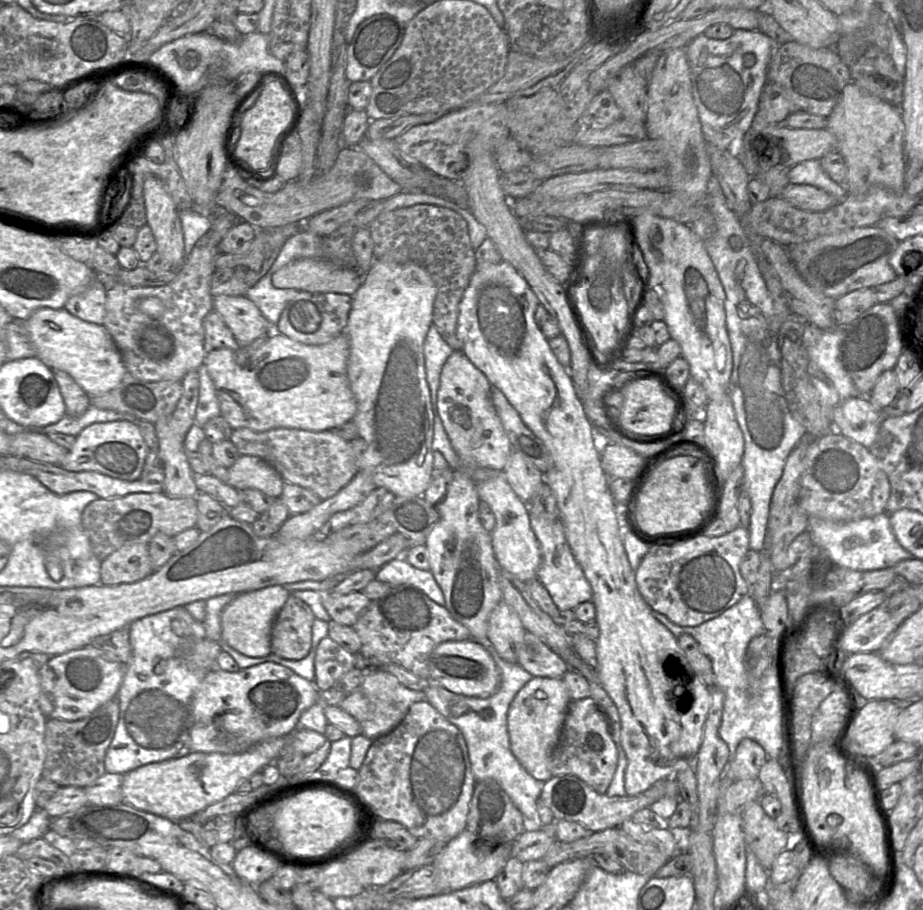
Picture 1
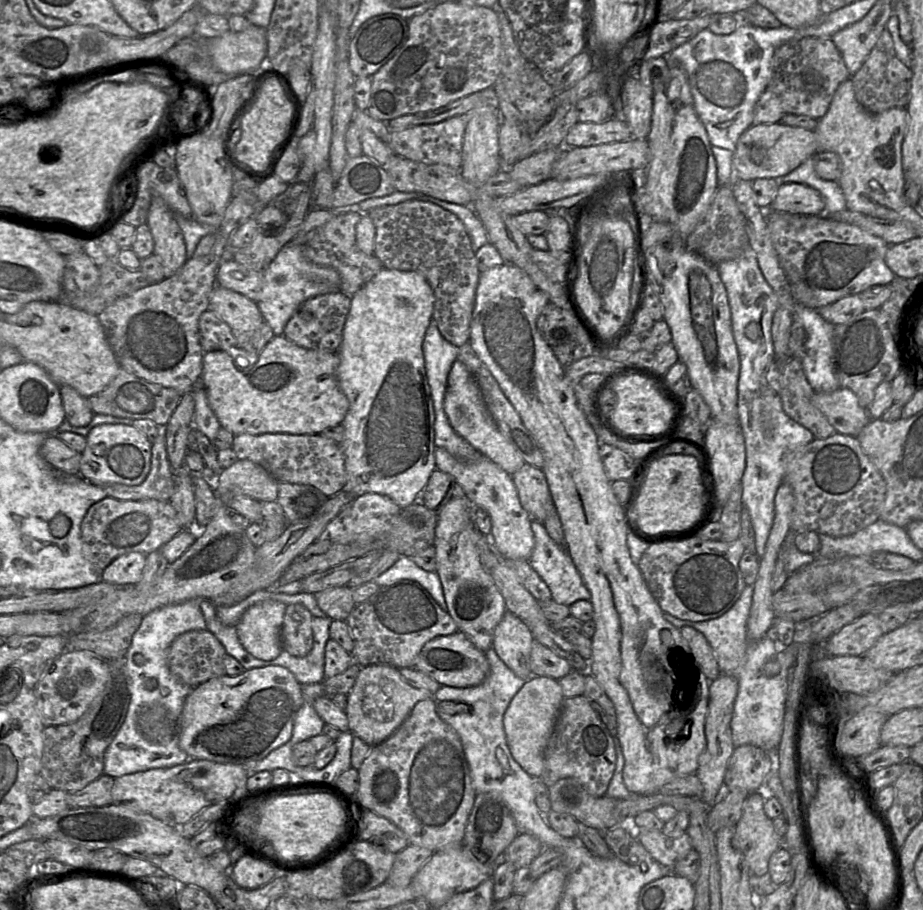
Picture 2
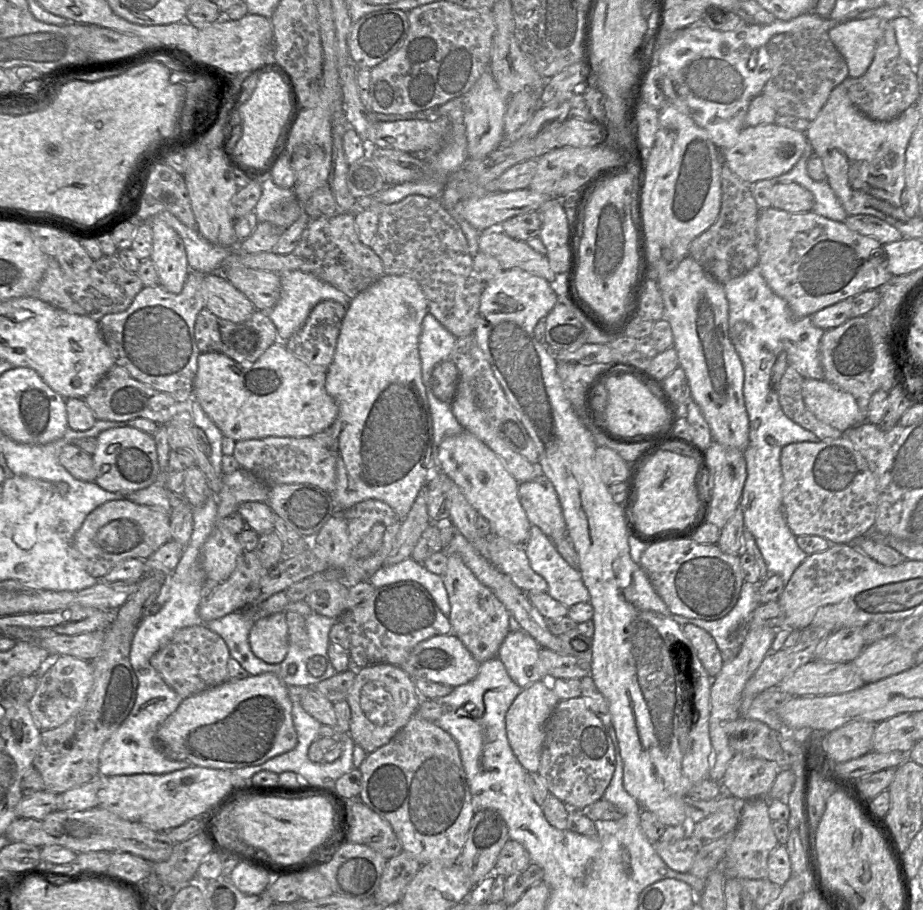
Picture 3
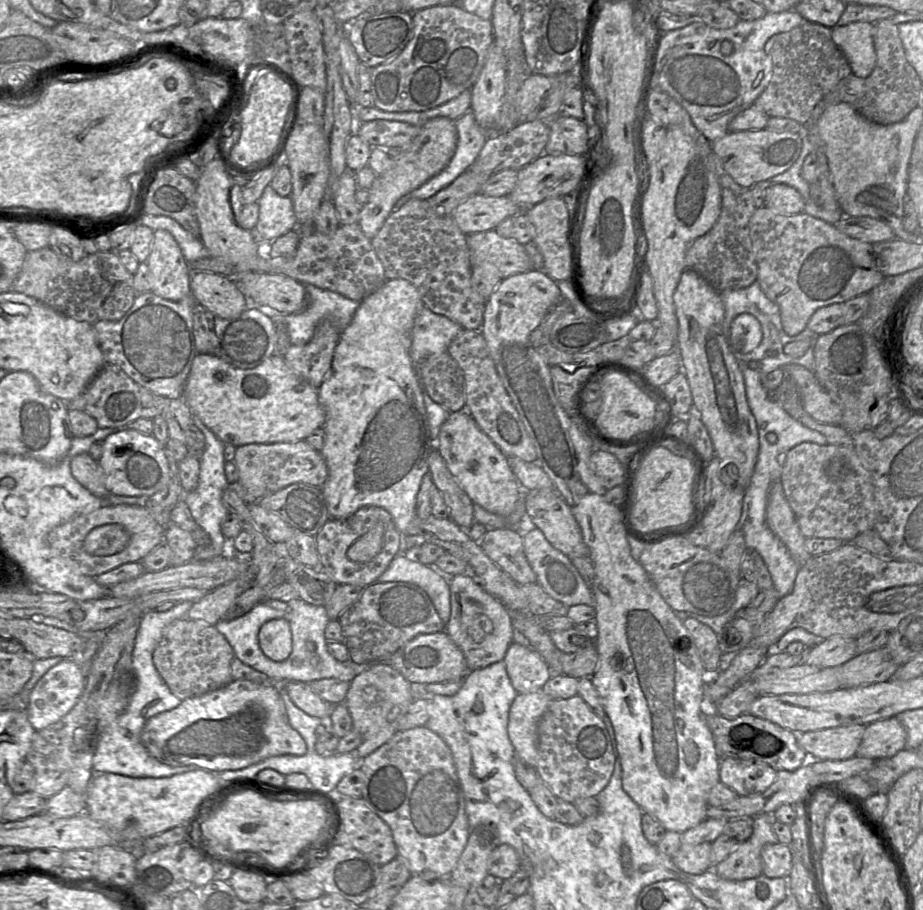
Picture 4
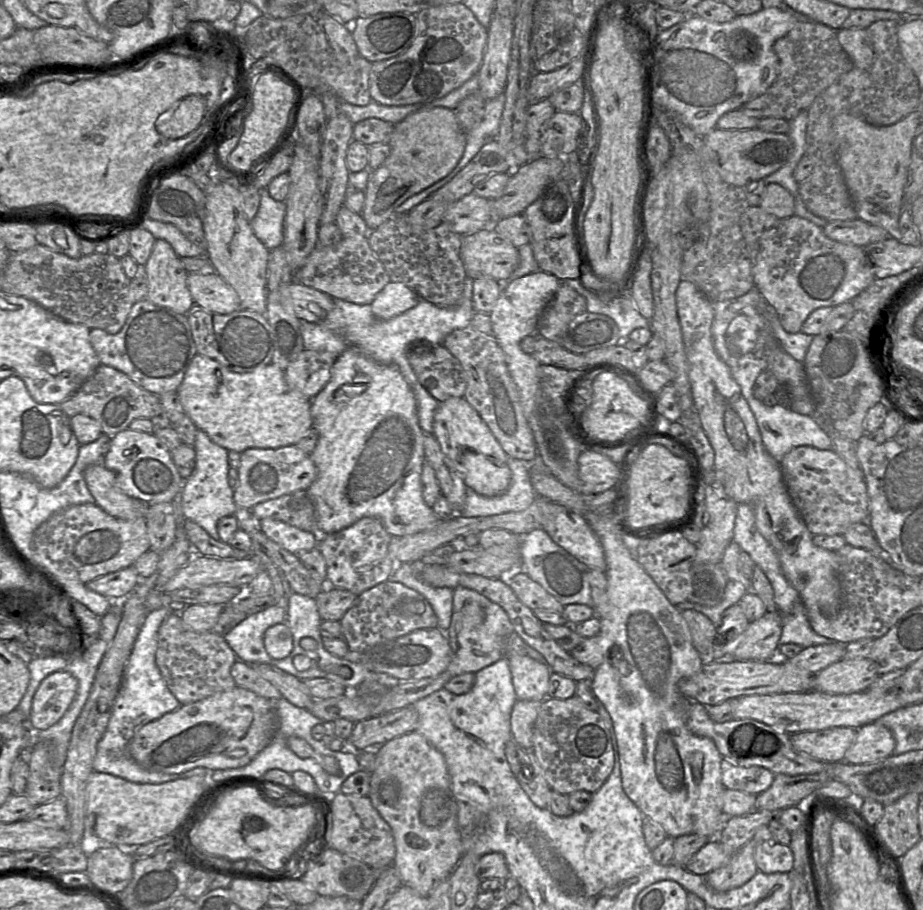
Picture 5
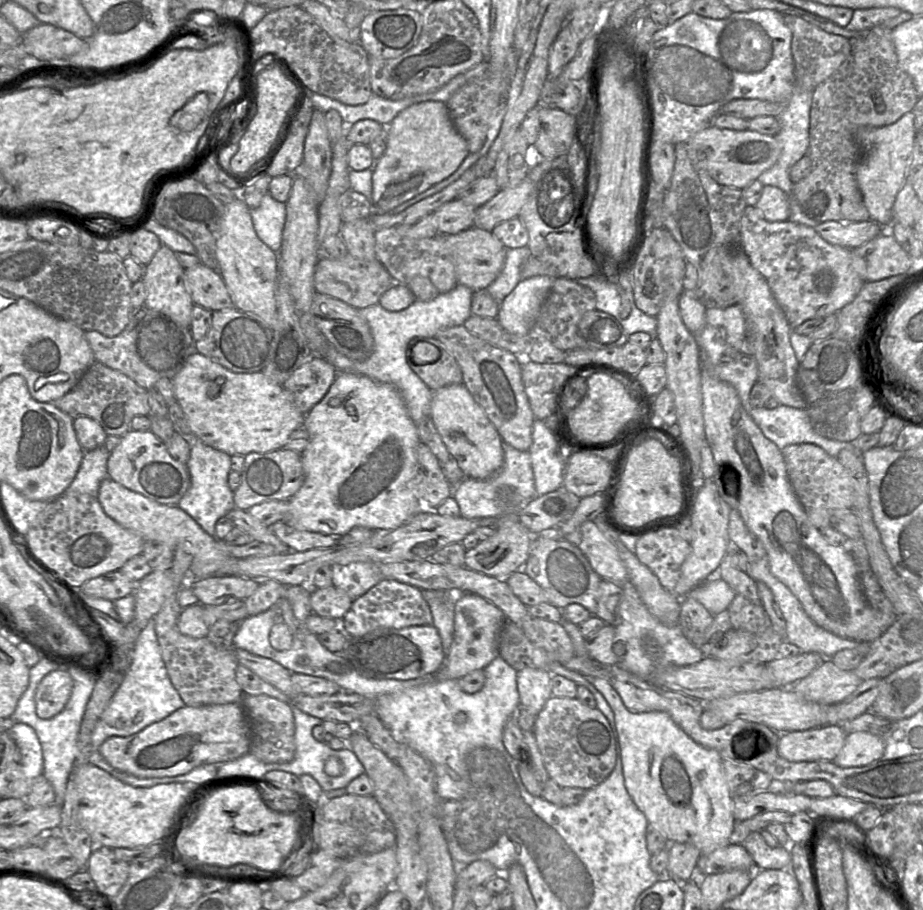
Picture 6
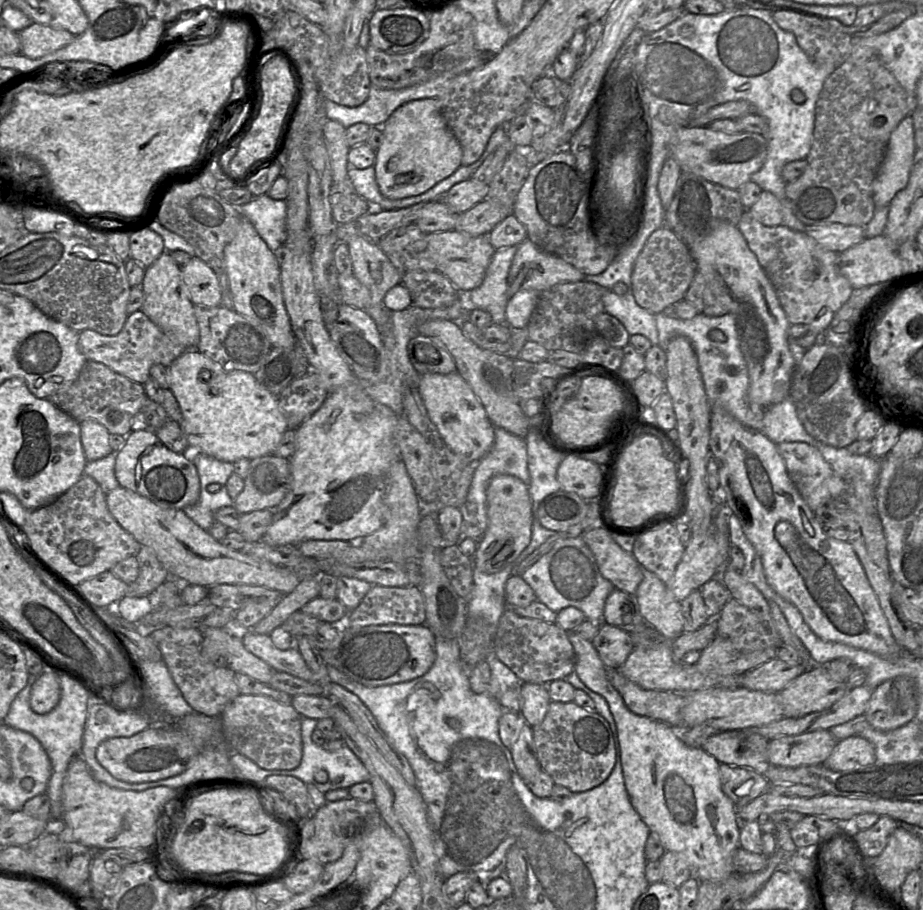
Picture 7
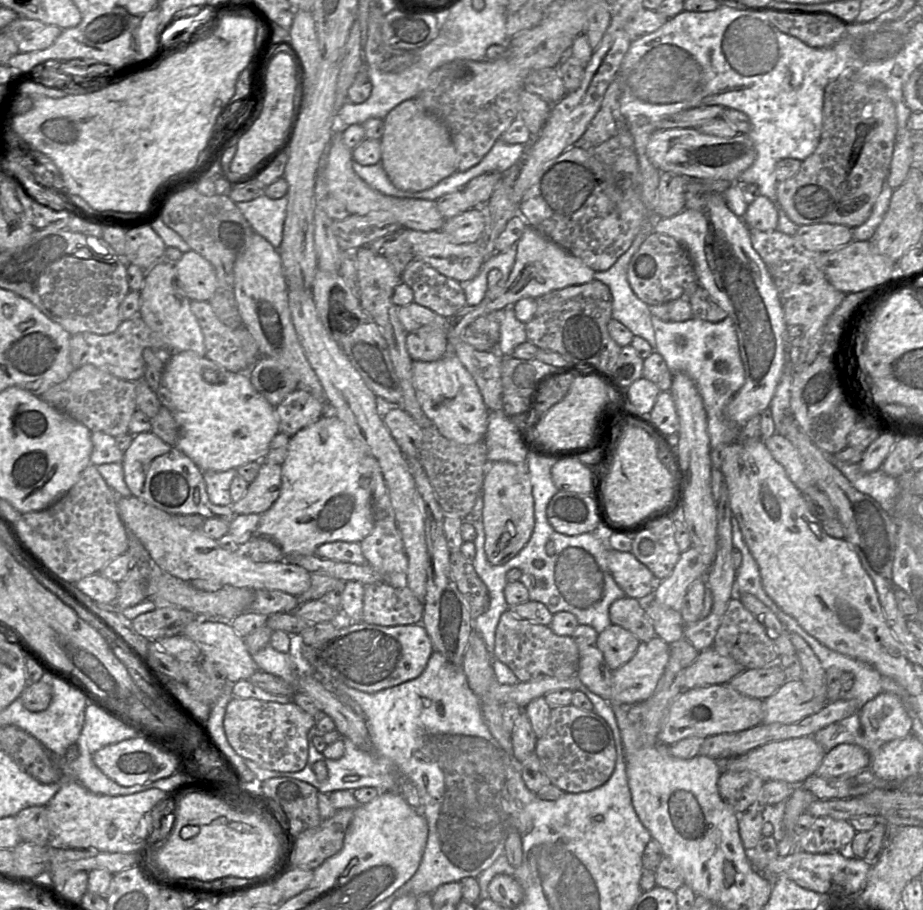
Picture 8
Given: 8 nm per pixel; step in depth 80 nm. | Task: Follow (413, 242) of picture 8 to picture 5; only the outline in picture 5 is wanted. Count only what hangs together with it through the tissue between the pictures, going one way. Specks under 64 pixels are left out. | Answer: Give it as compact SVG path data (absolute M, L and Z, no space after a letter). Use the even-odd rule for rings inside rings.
M491 227L462 236L460 257L467 277L472 280L492 278L497 281L505 281L519 263L518 248Z

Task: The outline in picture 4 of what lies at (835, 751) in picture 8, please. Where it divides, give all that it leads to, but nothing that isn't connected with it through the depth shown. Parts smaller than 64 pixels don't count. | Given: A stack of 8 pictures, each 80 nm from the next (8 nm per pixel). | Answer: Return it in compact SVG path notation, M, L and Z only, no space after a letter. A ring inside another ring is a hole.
M897 717L878 720L865 727L856 756L886 759L904 750L906 741L906 730Z

